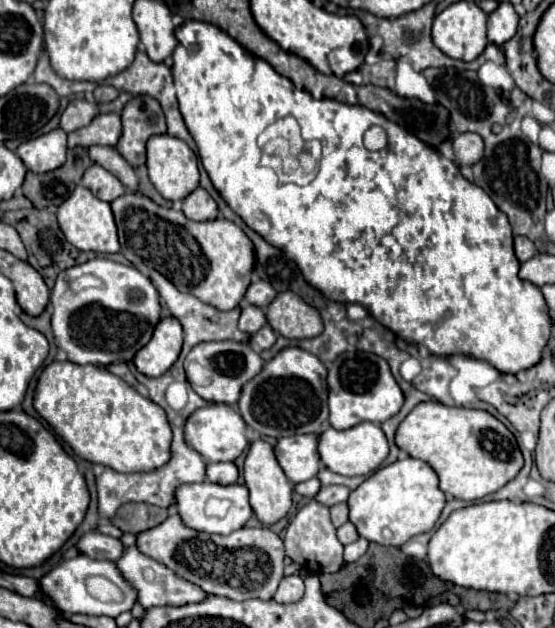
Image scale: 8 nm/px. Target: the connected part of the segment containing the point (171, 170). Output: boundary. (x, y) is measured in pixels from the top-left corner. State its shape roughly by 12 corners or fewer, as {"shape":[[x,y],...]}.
{"shape":[[171,135],[147,141],[155,189],[183,201],[199,187],[199,159]]}

